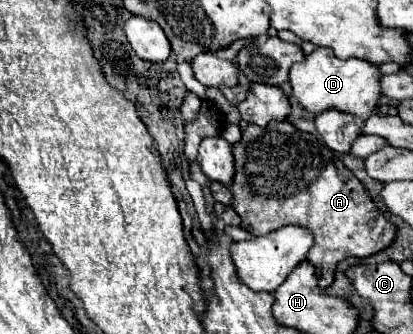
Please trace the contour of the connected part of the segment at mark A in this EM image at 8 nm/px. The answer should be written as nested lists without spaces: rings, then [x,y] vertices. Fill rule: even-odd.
[[[290,122],[268,124],[266,128],[254,128],[254,124],[248,124],[242,132],[242,140],[234,146],[234,162],[236,174],[230,190],[236,198],[232,208],[236,208],[238,216],[242,218],[242,228],[254,236],[264,236],[266,232],[288,224],[298,224],[312,230],[314,246],[308,252],[308,260],[316,268],[320,288],[328,288],[334,282],[334,270],[340,260],[348,256],[372,256],[388,248],[396,236],[396,226],[378,210],[362,182],[346,166],[342,166],[342,162],[336,164],[334,152],[328,150],[324,142],[320,142],[314,134],[298,130]]]

